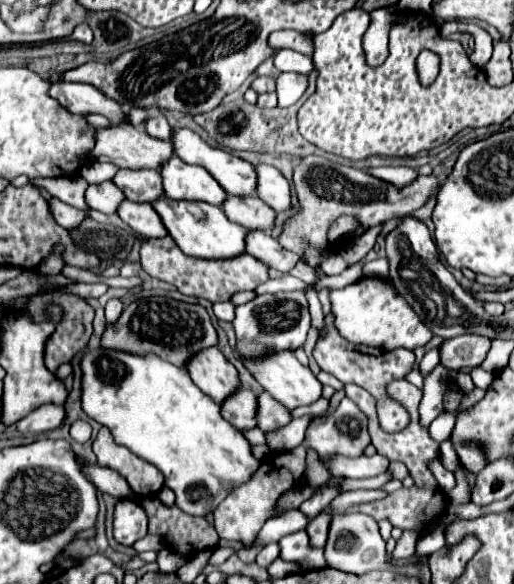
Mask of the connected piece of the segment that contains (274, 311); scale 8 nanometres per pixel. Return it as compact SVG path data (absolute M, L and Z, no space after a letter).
M273 293L257 295L253 301L235 307L235 319L231 321L237 335L237 355L241 359L259 359L271 351L293 351L305 343L311 317L307 311L307 299L303 293Z

